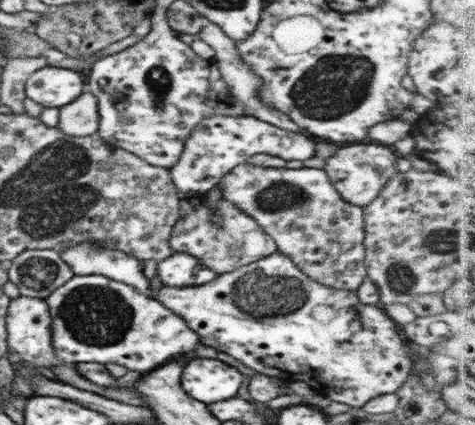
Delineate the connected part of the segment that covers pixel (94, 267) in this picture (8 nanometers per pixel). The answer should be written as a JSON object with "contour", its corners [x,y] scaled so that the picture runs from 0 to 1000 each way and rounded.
{"contour":[[[177,569],[164,572],[164,576],[152,576],[152,581],[143,581],[143,586],[137,586],[135,591],[126,591],[126,602],[131,602],[131,612],[135,612],[139,621],[147,624],[156,647],[217,647],[248,664],[261,664],[282,673],[291,687],[331,704],[333,711],[345,715],[349,725],[362,729],[366,739],[383,746],[400,772],[421,791],[421,802],[425,802],[429,812],[451,816],[451,821],[463,821],[463,826],[480,831],[484,840],[509,849],[518,864],[526,864],[526,868],[535,868],[535,873],[543,873],[543,878],[552,878],[560,885],[592,889],[600,899],[640,896],[655,913],[695,911],[699,920],[703,920],[703,915],[745,915],[749,929],[737,929],[741,944],[762,944],[762,939],[775,944],[798,929],[834,925],[834,920],[846,911],[846,904],[859,894],[859,885],[865,882],[865,871],[869,868],[869,854],[863,852],[859,828],[851,824],[851,805],[838,786],[842,772],[825,748],[817,746],[817,739],[813,739],[811,732],[783,718],[758,713],[752,704],[752,687],[703,680],[703,675],[691,675],[678,671],[678,666],[669,666],[663,656],[636,642],[632,631],[592,591],[575,595],[573,600],[560,600],[560,605],[537,612],[535,619],[522,619],[514,628],[501,628],[501,633],[493,633],[493,638],[484,638],[484,642],[461,645],[451,661],[429,666],[429,671],[413,671],[413,675],[354,675],[341,671],[341,675],[324,685],[320,682],[320,675],[316,675],[316,661],[303,647],[301,619],[282,602],[261,595],[261,591],[234,586],[232,579],[213,576],[208,569]]]}

